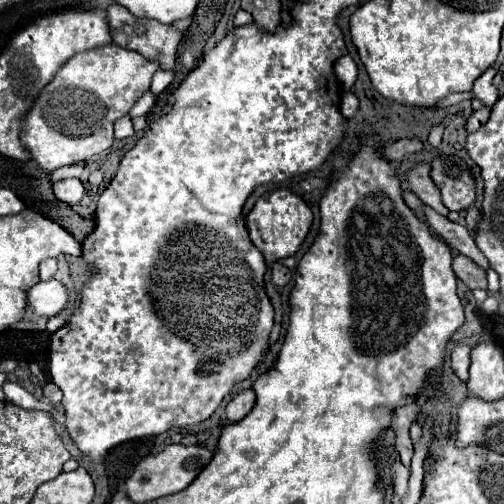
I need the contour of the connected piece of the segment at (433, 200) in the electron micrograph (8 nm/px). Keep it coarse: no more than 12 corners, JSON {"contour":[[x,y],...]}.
{"contour":[[420,162],[406,172],[410,190],[442,216],[448,216],[430,166]]}

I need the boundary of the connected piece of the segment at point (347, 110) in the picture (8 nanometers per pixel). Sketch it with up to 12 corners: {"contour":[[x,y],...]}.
{"contour":[[352,92],[342,96],[340,104],[346,118],[354,118],[360,108]]}

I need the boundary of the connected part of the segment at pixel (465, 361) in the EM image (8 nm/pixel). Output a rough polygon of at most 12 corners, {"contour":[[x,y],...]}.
{"contour":[[458,344],[450,358],[454,374],[466,382],[470,346]]}

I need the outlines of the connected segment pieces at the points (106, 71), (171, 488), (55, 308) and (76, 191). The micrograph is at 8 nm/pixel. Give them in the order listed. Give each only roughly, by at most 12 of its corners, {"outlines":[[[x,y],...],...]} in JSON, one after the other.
{"outlines":[[[74,54],[20,122],[46,172],[112,148],[156,60]],[[170,444],[126,480],[134,502],[186,490],[214,458],[206,446]],[[58,280],[38,282],[26,292],[36,316],[64,310],[68,292]],[[78,178],[56,182],[54,196],[70,204],[78,204],[84,186]]]}

